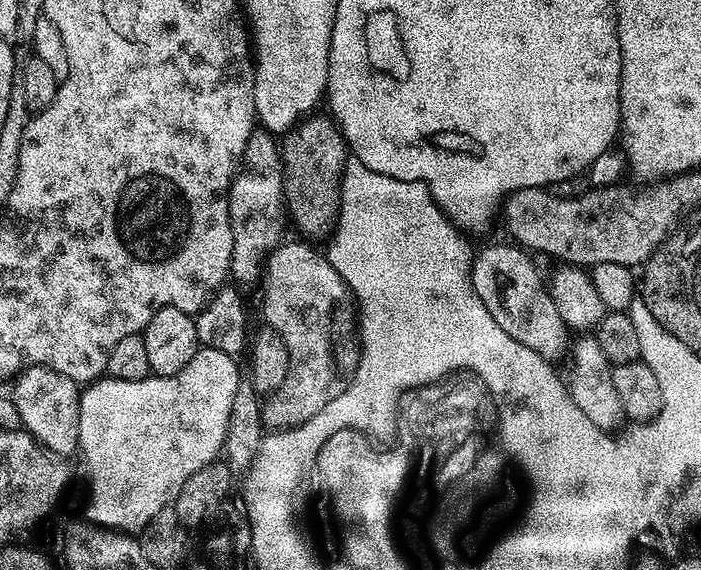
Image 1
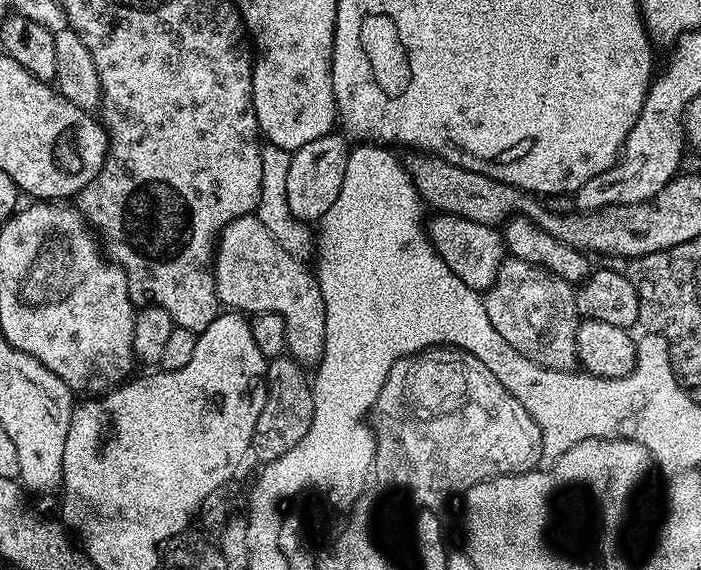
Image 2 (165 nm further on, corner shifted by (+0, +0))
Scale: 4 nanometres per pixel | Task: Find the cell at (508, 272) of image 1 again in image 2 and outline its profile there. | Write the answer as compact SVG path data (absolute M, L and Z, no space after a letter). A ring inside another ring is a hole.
M443 214L433 217L433 220L431 217L427 221L426 231L428 240L442 258L442 262L446 262L446 266L450 266L454 275L462 278L462 282L466 282L470 290L481 294L487 292L496 281L496 271L506 259L503 235L491 224L470 222L466 218Z

